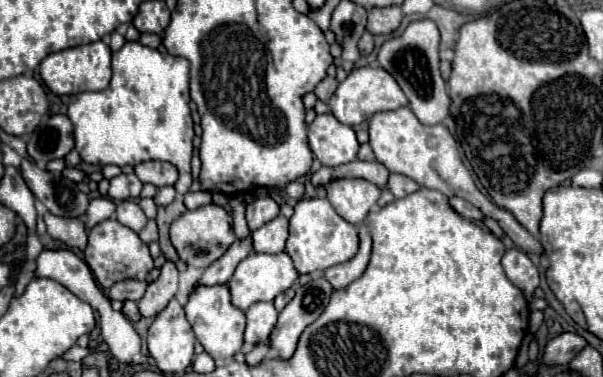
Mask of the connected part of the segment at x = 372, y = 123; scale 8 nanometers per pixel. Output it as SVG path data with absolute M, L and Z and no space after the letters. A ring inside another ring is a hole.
M397 108L391 112L377 112L371 120L369 120L369 144L375 152L375 158L387 166L387 170L395 172L395 174L403 174L409 176L411 180L415 180L419 186L423 188L431 188L431 190L439 190L445 196L461 196L467 202L471 202L475 208L481 210L481 214L491 216L493 220L497 220L497 224L503 228L503 232L521 248L533 254L541 254L543 248L539 244L537 238L533 238L517 220L511 212L501 210L499 206L495 206L487 196L483 196L479 192L479 188L475 186L469 170L465 168L465 164L461 162L459 150L455 140L451 138L449 130L443 124L435 124L435 126L423 126L415 114L409 108Z

